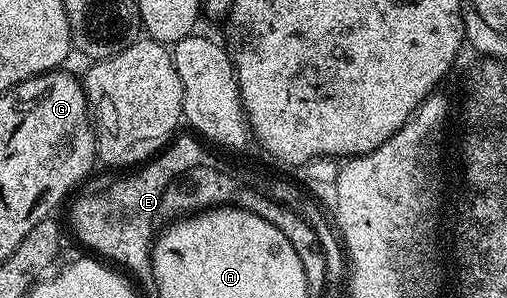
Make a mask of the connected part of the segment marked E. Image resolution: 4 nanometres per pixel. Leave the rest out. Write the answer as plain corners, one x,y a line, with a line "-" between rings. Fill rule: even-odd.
176,137
158,157
135,172
135,182
119,186
111,198
89,196
78,199
77,216
85,220
85,242
89,249
96,250
91,252
124,271
132,270
135,274
142,270
150,271
157,232
184,216
196,213
191,200
186,198
192,194
191,190
199,190
195,170
199,170
199,166
211,166
215,159
198,137
190,137
-
191,178
195,178
195,182
191,182

